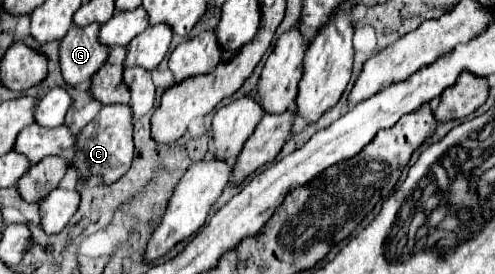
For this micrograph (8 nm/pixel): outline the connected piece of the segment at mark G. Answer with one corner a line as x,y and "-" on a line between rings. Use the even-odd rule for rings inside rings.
99,23
85,29
71,29
59,45
59,67
67,85
89,81
91,75
105,63
109,49
97,41

